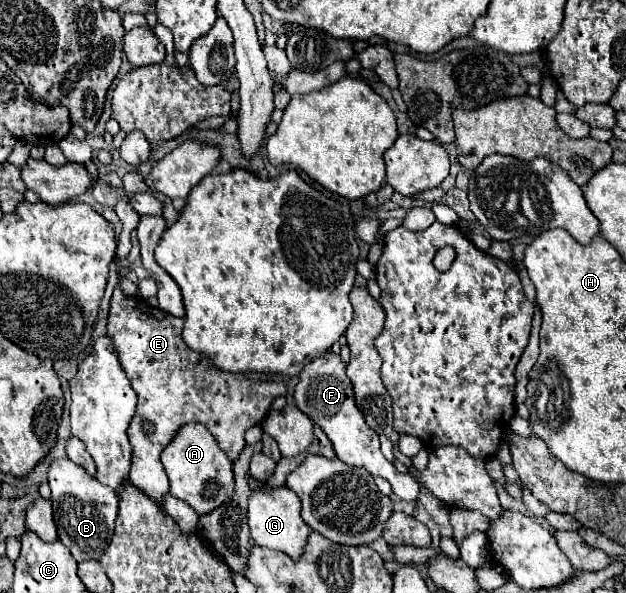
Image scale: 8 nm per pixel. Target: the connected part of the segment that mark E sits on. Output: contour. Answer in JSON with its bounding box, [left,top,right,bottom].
[108,286,286,504]

